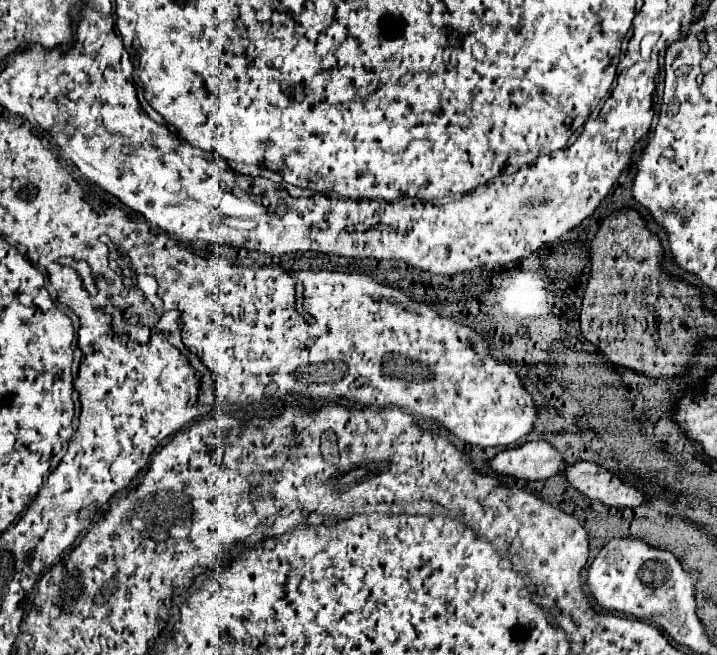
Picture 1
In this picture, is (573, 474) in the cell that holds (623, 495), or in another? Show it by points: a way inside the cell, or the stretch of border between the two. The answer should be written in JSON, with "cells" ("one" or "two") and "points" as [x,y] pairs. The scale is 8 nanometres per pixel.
{"cells":"one","points":[[598,484]]}

